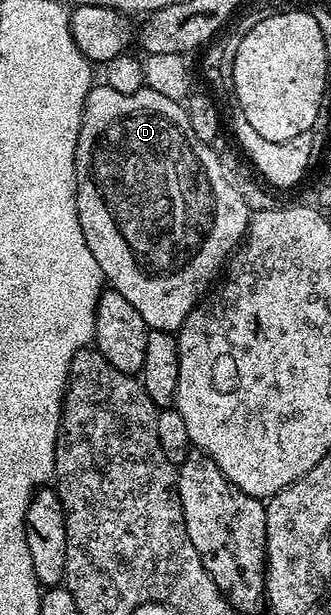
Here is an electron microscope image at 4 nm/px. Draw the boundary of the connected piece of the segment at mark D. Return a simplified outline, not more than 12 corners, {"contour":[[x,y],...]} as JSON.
{"contour":[[92,87],[79,226],[175,333],[247,236],[186,108]]}

